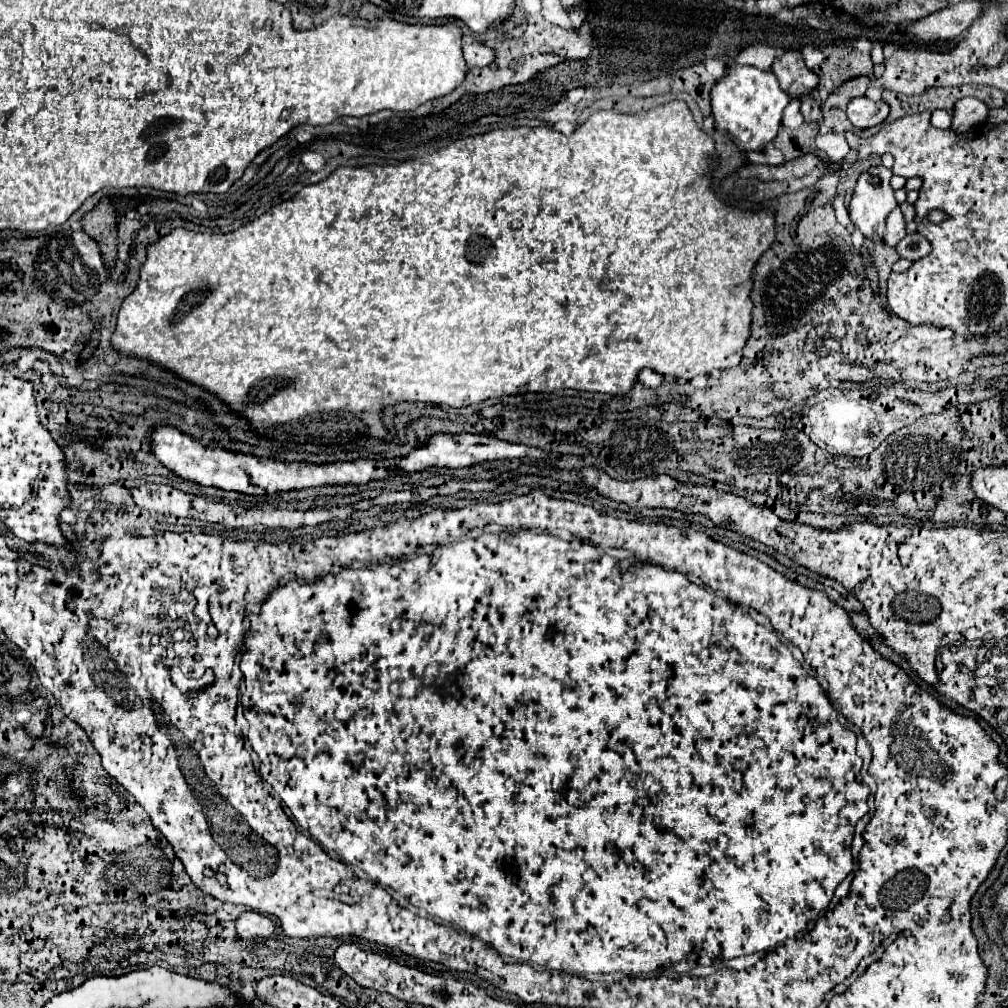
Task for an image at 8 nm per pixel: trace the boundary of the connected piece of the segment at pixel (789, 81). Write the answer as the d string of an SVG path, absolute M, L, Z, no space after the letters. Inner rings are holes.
M786 51L780 59L776 59L772 73L776 75L782 91L796 99L812 93L818 87L818 75L814 75L804 61L800 61L798 51Z

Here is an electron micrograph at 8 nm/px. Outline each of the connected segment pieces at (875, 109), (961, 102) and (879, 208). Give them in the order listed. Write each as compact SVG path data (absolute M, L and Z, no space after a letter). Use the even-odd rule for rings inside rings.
M856 97L848 105L848 119L858 129L868 129L884 123L888 117L888 105L884 101L870 101L868 97Z
M972 97L958 99L956 107L952 111L950 131L962 135L962 133L970 131L972 127L984 123L986 117L988 117L988 107L984 103L980 103L980 99L972 99Z
M882 165L872 167L860 175L858 185L854 189L852 201L848 205L848 215L854 227L860 229L866 239L882 241L886 217L898 205L894 199L894 189L890 187L890 177L890 169ZM870 175L878 175L882 183L874 187L870 183Z

